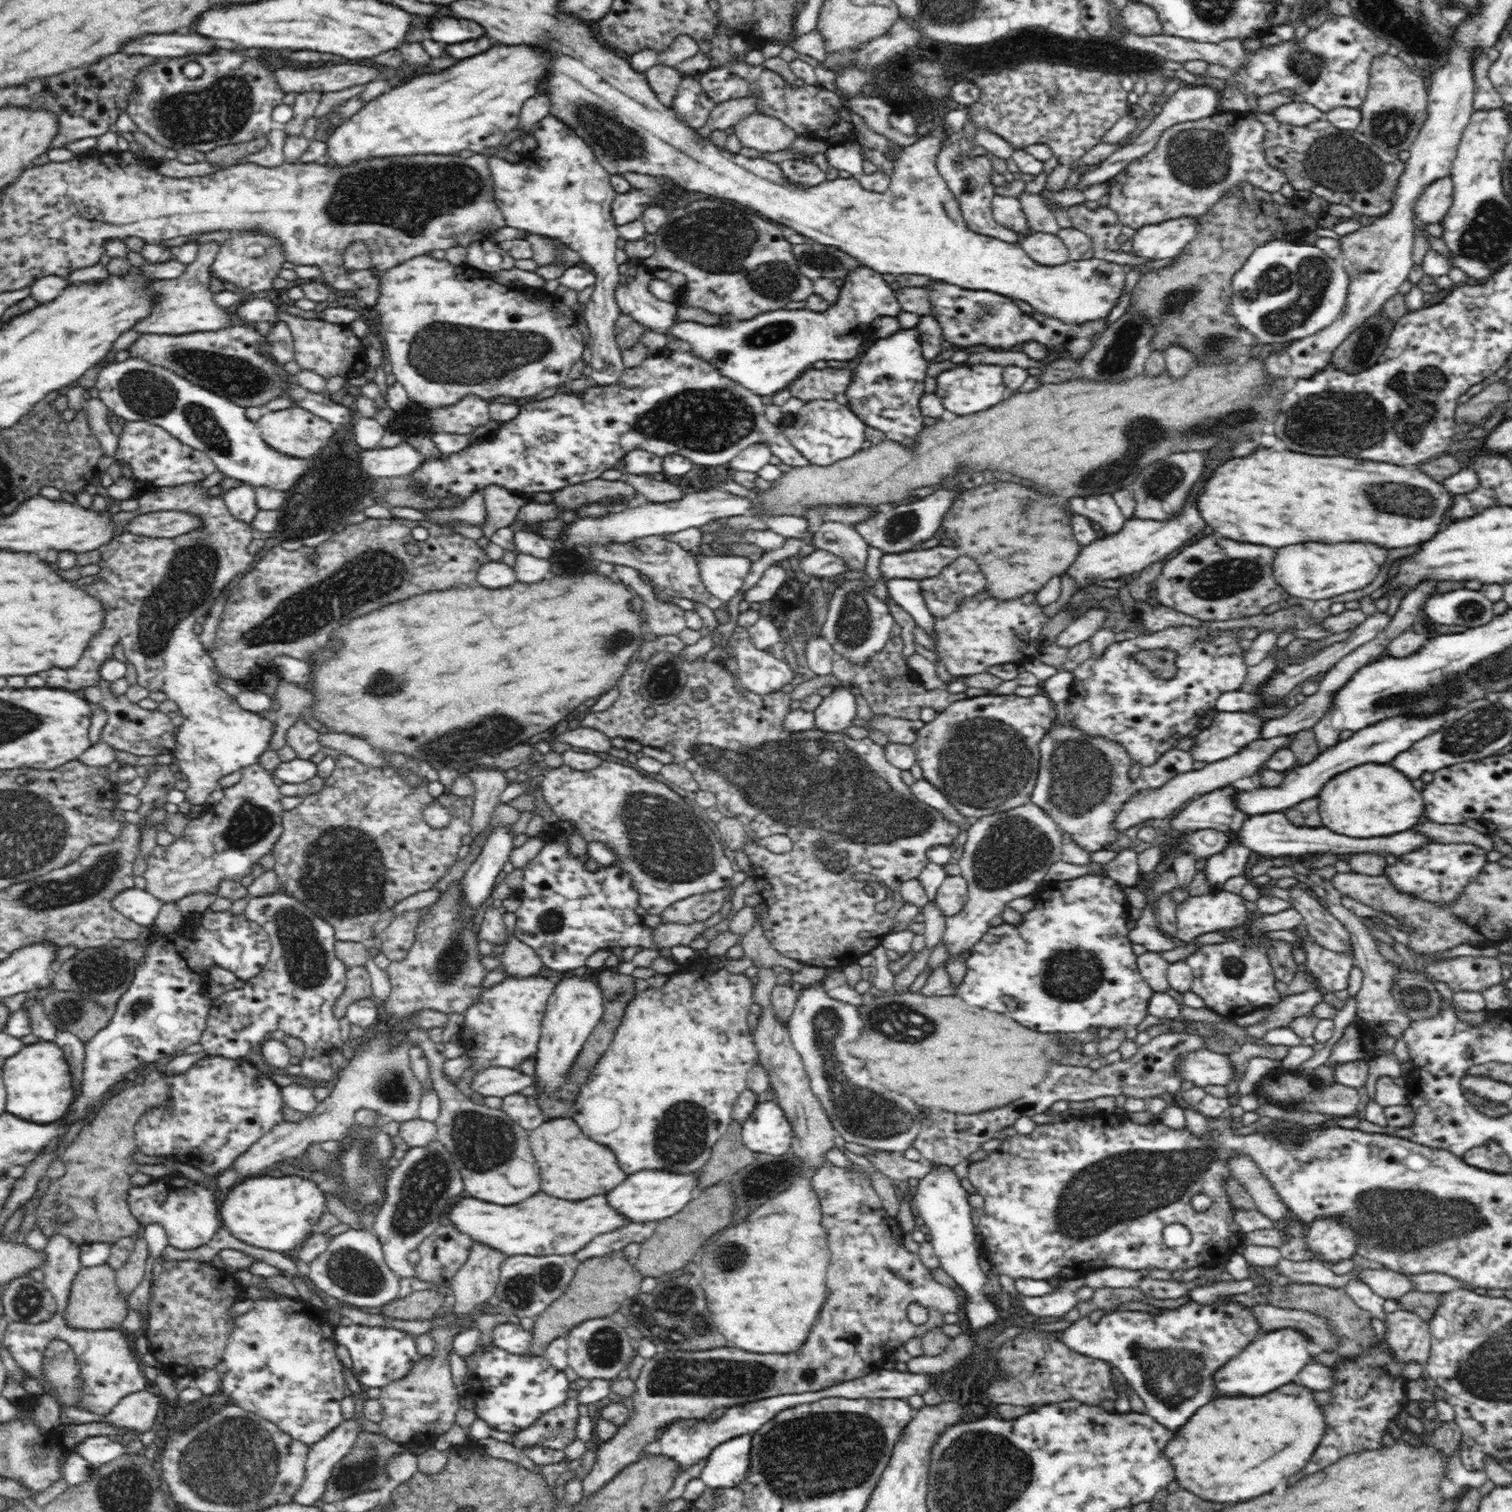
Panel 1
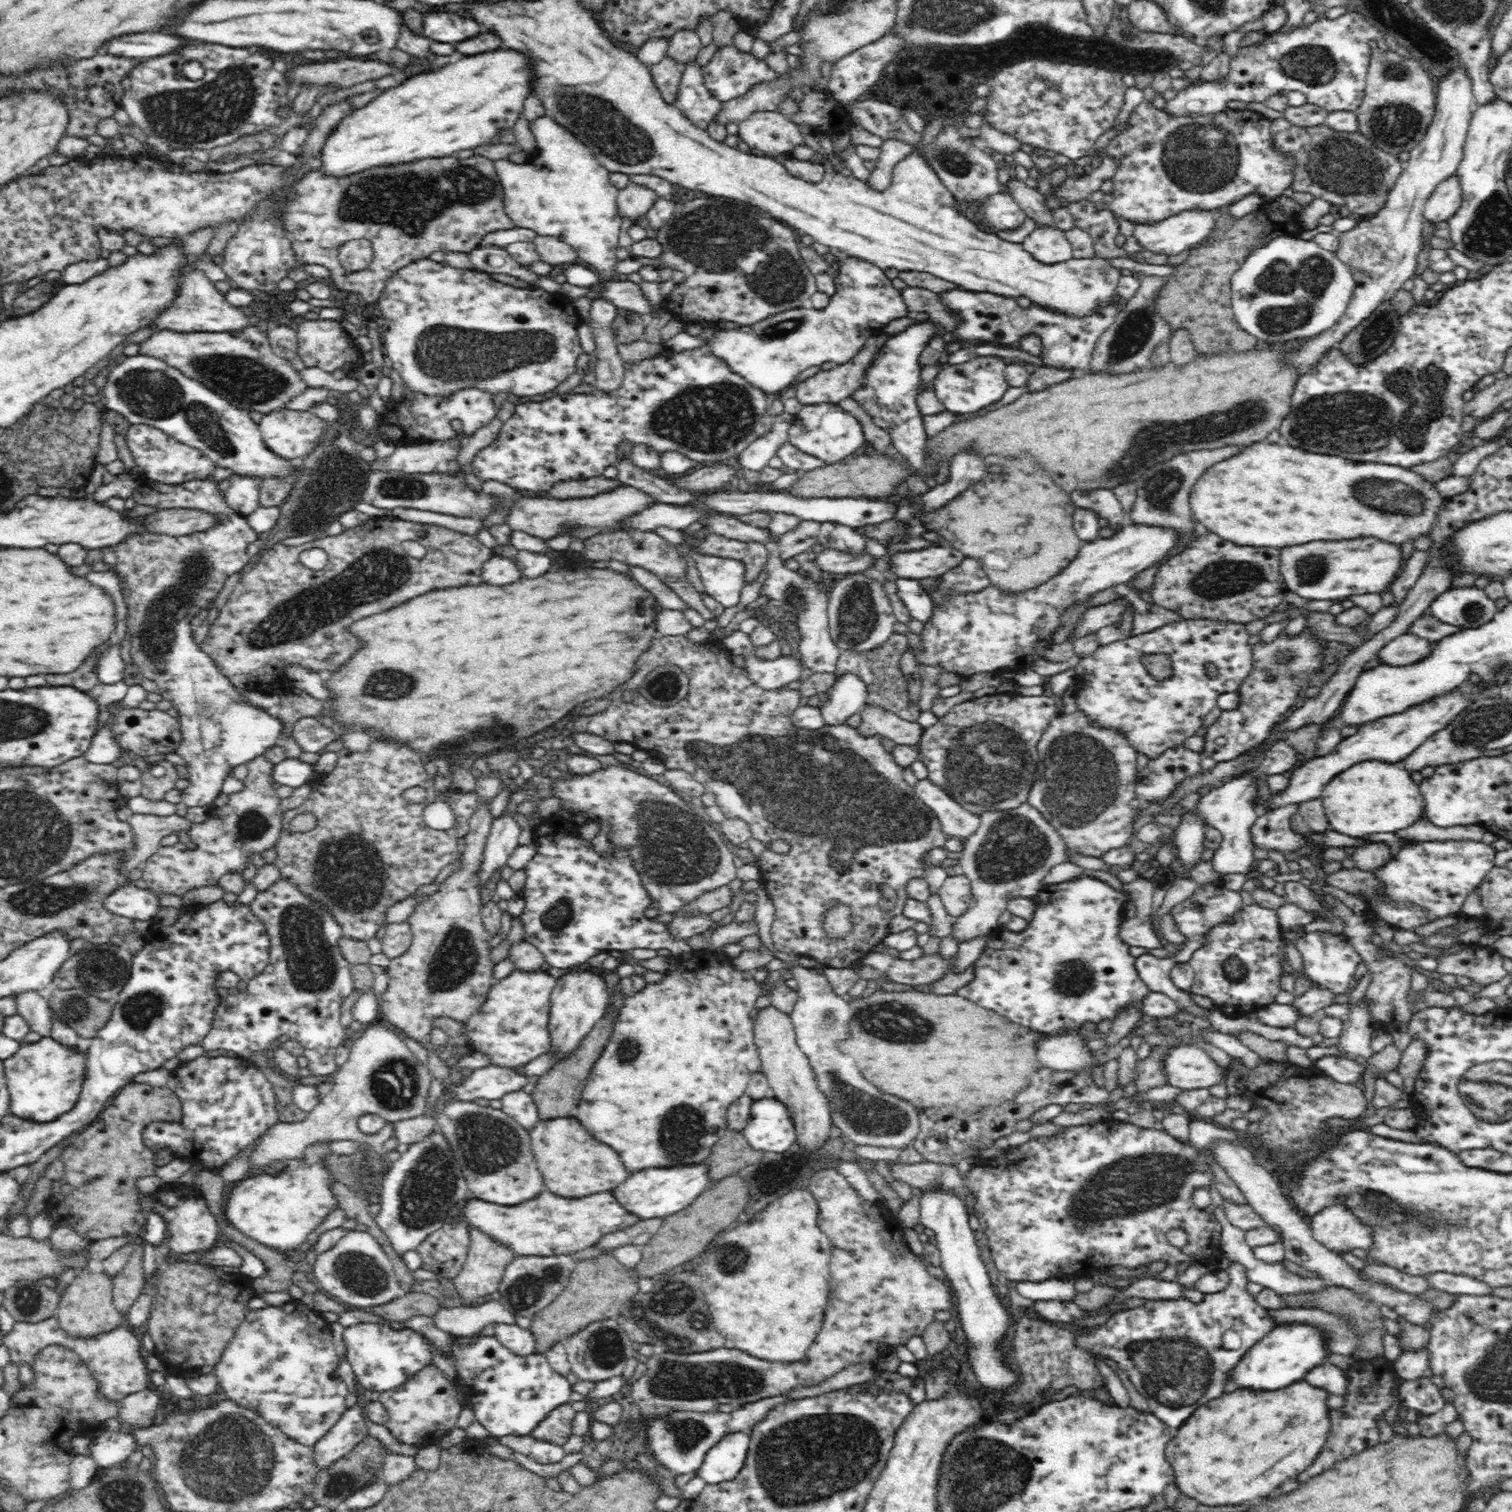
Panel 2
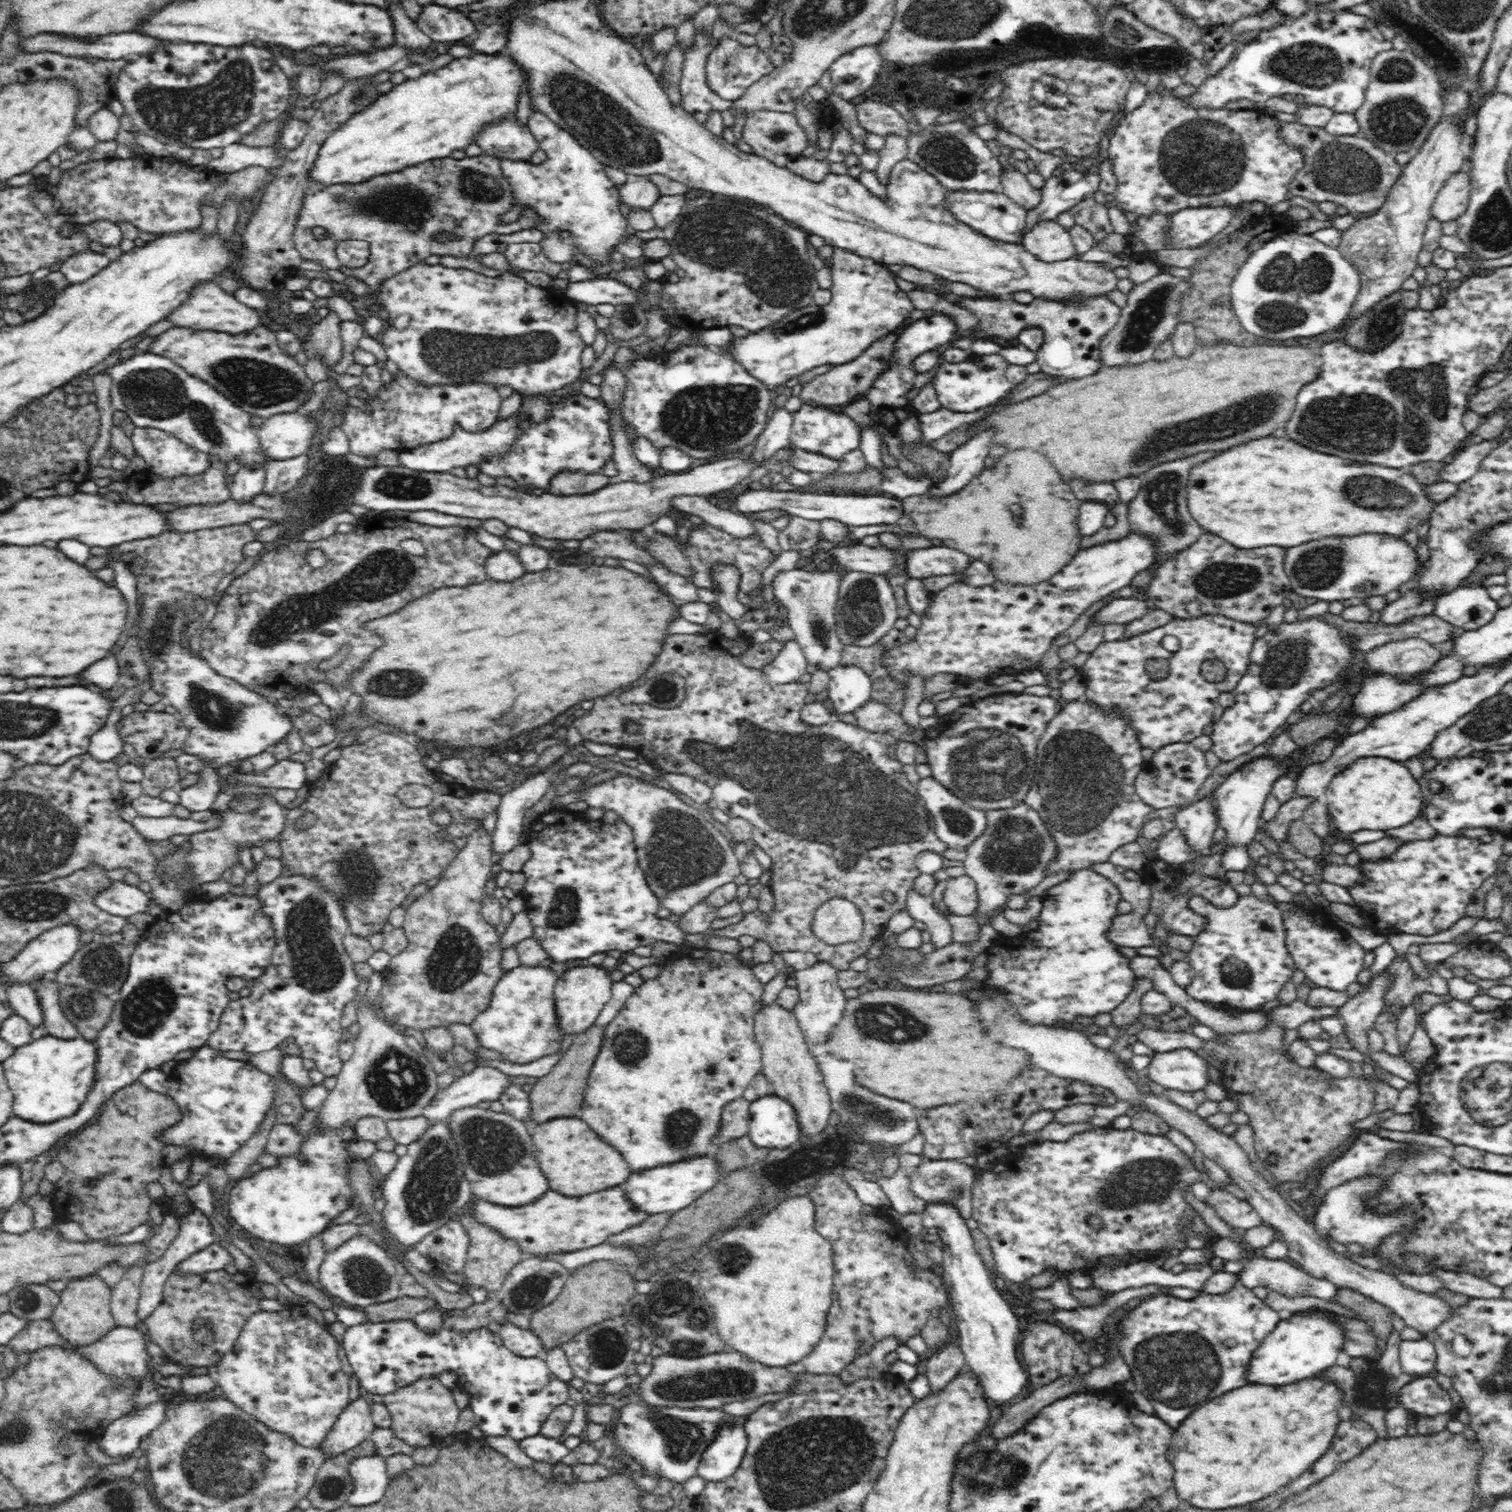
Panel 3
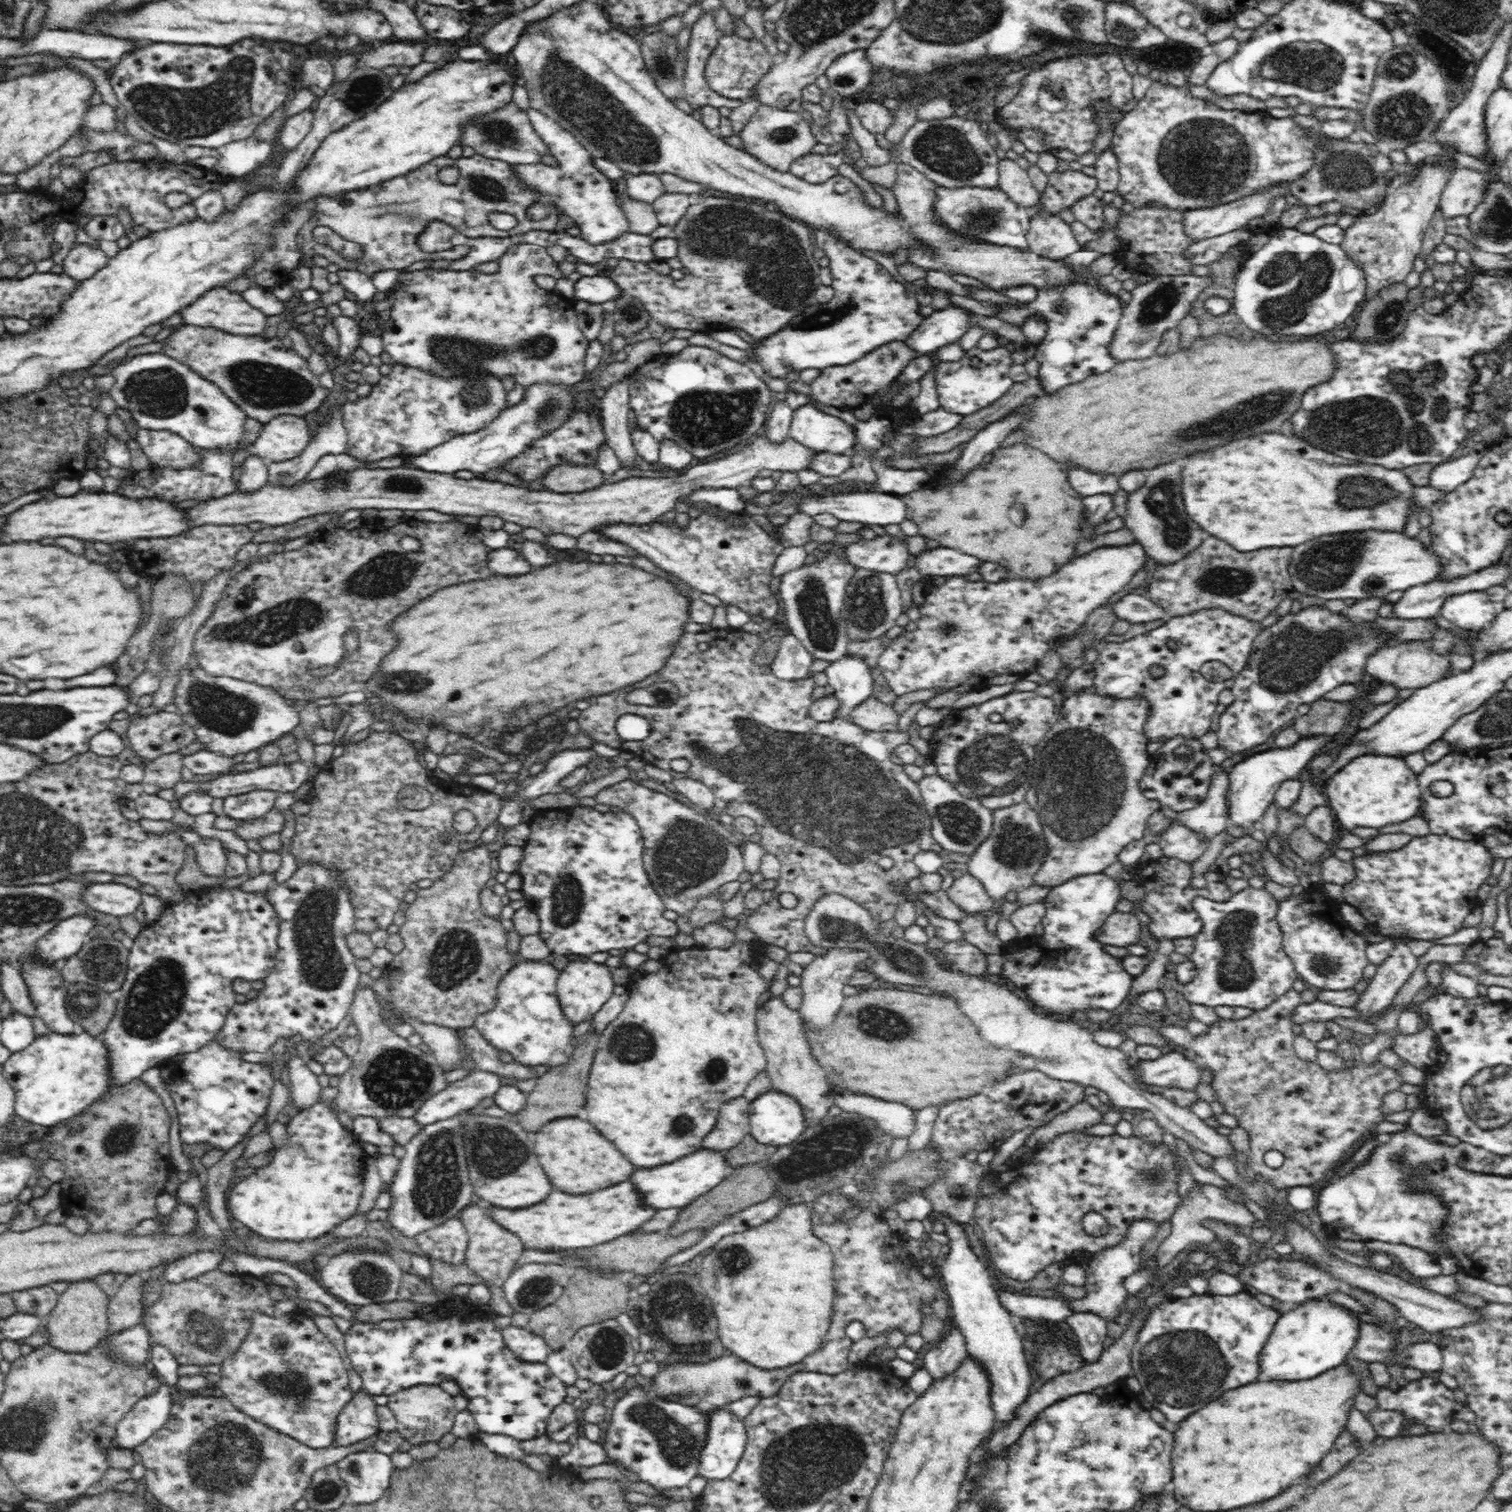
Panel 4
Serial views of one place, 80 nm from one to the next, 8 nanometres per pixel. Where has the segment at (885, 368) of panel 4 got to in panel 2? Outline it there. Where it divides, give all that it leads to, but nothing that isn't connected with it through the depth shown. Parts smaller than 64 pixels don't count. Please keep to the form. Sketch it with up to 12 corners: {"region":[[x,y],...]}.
{"region":[[868,338],[848,362],[796,384],[803,404],[836,404],[864,384],[864,370],[886,342]]}

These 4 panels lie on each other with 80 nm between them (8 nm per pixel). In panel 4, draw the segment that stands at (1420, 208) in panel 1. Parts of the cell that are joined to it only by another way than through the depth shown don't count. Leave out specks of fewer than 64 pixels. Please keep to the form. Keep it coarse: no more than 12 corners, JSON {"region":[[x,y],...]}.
{"region":[[1453,170],[1437,210],[1447,218],[1468,216],[1484,196],[1478,170]]}

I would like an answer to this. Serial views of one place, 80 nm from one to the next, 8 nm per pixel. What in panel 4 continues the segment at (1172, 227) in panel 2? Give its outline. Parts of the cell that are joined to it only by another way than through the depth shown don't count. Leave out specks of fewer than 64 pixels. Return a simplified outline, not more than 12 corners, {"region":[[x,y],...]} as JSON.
{"region":[[1282,183],[1240,200],[1182,210],[1186,237],[1198,242],[1246,227],[1270,208]]}

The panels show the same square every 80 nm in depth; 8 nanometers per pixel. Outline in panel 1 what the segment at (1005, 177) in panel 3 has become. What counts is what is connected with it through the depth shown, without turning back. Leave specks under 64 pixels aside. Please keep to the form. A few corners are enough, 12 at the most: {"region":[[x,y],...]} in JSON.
{"region":[[1020,193],[1032,232],[1057,234],[1054,211],[1039,194]]}

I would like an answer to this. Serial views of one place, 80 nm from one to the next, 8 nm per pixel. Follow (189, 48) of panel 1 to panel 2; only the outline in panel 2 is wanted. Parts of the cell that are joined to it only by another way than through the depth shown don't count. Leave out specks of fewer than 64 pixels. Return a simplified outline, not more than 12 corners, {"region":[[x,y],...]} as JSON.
{"region":[[162,32],[114,38],[112,56],[154,58],[186,40]]}

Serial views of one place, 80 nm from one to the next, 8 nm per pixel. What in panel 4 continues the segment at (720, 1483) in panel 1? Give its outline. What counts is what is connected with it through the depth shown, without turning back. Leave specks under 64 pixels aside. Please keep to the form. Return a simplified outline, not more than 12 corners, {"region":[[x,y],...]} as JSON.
{"region":[[718,1410],[698,1475],[729,1478],[747,1446],[744,1422]]}

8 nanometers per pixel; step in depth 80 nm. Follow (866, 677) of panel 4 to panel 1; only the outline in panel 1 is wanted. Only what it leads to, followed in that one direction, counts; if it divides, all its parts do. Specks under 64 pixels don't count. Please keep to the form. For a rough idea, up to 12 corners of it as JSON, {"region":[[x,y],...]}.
{"region":[[838,684],[814,713],[819,732],[846,730],[856,718],[852,684]]}

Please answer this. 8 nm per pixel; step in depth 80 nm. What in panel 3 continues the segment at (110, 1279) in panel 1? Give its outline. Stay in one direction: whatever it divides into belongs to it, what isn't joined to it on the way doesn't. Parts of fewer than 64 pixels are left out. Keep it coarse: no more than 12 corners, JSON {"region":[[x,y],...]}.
{"region":[[99,1275],[71,1279],[48,1316],[61,1340],[92,1345],[115,1326]]}

